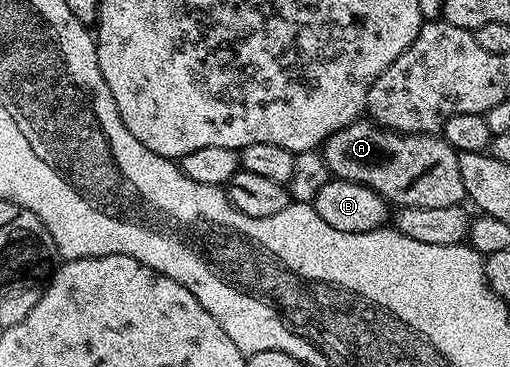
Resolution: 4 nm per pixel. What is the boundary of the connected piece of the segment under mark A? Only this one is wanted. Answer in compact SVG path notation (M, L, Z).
M359 120L326 139L320 153L333 177L364 184L398 208L452 208L467 201L464 180L460 176L459 153L438 134L397 134L395 130L385 130L373 120Z

